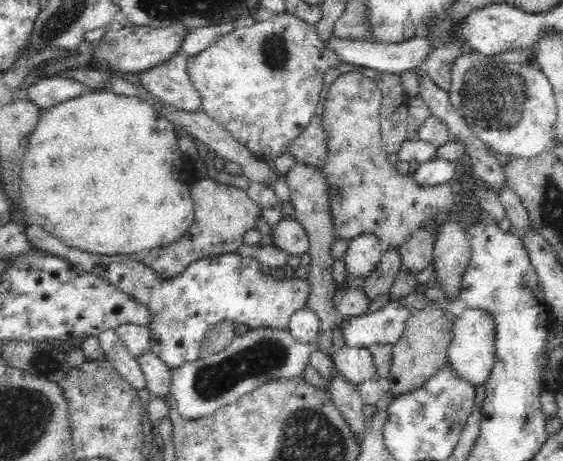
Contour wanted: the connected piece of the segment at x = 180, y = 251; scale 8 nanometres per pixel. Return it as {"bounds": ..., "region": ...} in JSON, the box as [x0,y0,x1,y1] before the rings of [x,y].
{"bounds":[143,179,263,279],"region":[[[200,179],[189,185],[189,193],[194,202],[194,214],[187,232],[170,244],[148,249],[148,255],[143,259],[162,279],[174,278],[196,260],[237,252],[244,244],[244,234],[256,229],[258,220],[263,218],[263,208],[256,205],[246,191],[233,185]]]}

